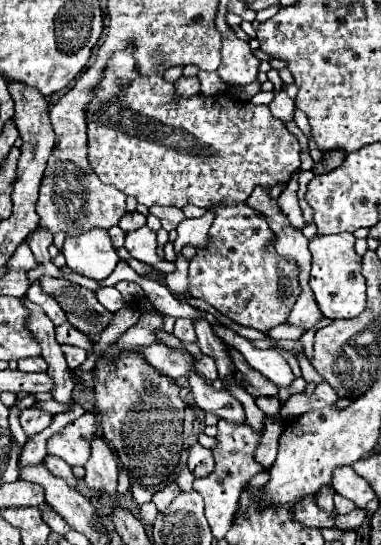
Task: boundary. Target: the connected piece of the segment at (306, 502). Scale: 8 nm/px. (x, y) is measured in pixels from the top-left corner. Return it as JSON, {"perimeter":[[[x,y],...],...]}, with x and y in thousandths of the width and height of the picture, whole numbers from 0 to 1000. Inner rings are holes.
{"perimeter":[[[803,912],[793,916],[793,923],[777,923],[772,934],[772,956],[793,960],[798,967],[835,967],[835,971],[850,971],[850,967],[882,967],[877,963],[877,945],[882,941],[850,941],[835,934],[835,927],[824,923],[824,912]]]}

